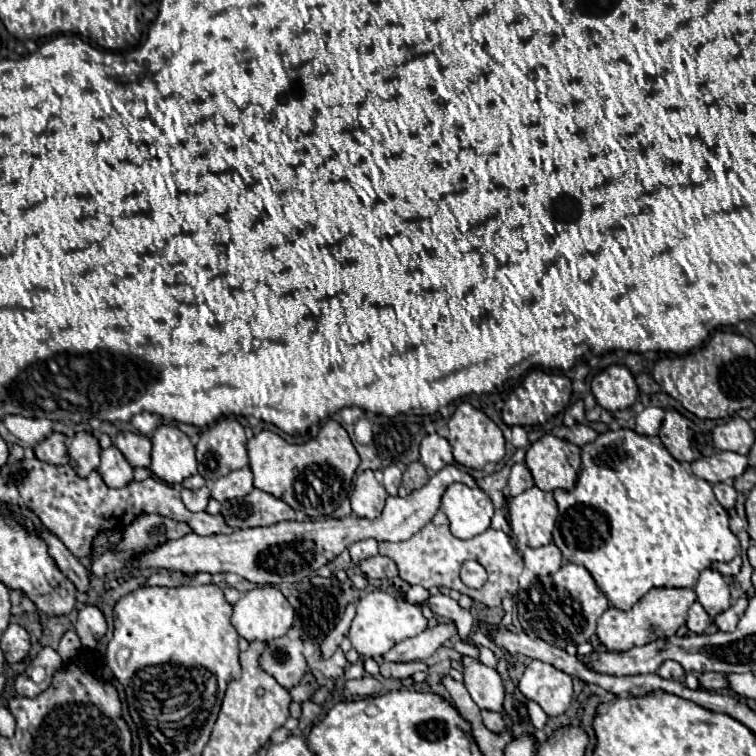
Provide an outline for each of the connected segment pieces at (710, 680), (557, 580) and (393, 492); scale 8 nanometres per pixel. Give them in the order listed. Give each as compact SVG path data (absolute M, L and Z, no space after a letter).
M705 672L705 674L699 678L699 684L701 684L705 690L713 690L713 692L725 692L725 690L729 688L727 676L721 674L721 672Z
M565 562L553 576L537 578L527 588L527 598L519 600L519 622L525 632L535 632L547 644L565 648L567 644L587 642L595 634L597 618L609 608L605 594L597 588L591 574L577 564Z
M387 466L383 470L383 486L389 496L397 496L397 488L401 484L401 470L397 466Z

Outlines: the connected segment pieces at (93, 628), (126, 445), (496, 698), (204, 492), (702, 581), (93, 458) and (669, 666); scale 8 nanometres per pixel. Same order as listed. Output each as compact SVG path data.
M85 606L83 610L79 610L79 620L75 624L75 632L81 638L83 650L95 650L97 640L105 634L107 624L105 624L105 616L101 614L101 610L97 606Z
M119 432L115 438L115 446L127 458L127 462L137 468L149 468L151 464L151 442L147 436L135 432Z
M463 658L463 682L473 698L473 702L481 710L491 710L497 714L505 714L505 686L495 668L487 668L475 658Z
M187 488L181 490L181 500L183 500L183 504L185 504L191 512L201 512L201 510L205 510L209 498L211 498L209 488L199 488L199 490L195 490L195 492L193 492L193 490L187 490Z
M715 570L701 572L699 582L695 586L695 594L711 618L725 612L731 606L729 604L729 586L725 578Z
M87 432L75 434L71 438L67 450L69 450L69 458L71 458L69 464L77 472L77 476L87 478L93 470L97 470L101 446L93 434L87 434Z
M667 660L665 664L661 664L659 672L657 672L661 678L671 678L671 680L677 680L677 682L683 682L685 680L685 670L681 664L673 662L673 660Z

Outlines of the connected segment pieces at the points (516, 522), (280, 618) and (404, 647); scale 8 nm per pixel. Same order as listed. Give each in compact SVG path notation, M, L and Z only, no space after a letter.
M537 486L511 498L509 524L517 536L519 546L541 548L553 542L553 528L557 518L557 502L551 492L543 492Z
M261 586L255 588L247 594L241 596L241 600L233 606L233 626L237 630L237 634L249 642L269 642L275 638L281 638L289 632L289 628L293 626L293 608L287 602L287 598L275 588L275 586Z
M439 624L433 628L427 628L425 632L407 638L399 644L395 644L385 656L385 662L415 662L429 658L443 642L447 642L455 634L453 624Z

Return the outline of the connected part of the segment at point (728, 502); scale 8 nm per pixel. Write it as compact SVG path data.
M719 482L713 486L713 492L719 500L719 504L725 508L725 510L731 510L735 506L735 500L737 500L737 492L733 488L731 482Z

